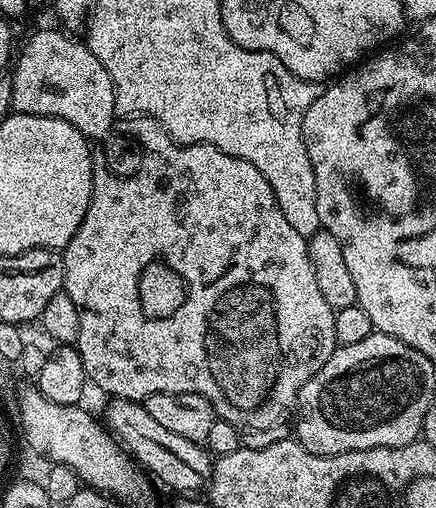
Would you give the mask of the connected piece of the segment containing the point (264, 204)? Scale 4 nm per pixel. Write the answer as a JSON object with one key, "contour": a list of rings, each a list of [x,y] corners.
{"contour":[[[123,116],[116,120],[111,126],[110,132],[94,143],[91,152],[91,171],[93,172],[91,199],[89,200],[89,208],[85,212],[85,220],[81,220],[73,240],[69,240],[69,244],[64,246],[61,251],[63,255],[63,290],[67,291],[69,299],[73,300],[73,304],[79,309],[80,324],[77,349],[81,356],[81,364],[85,364],[88,383],[92,387],[96,386],[97,389],[104,390],[107,396],[111,398],[128,398],[134,402],[142,402],[144,398],[153,396],[157,392],[205,396],[205,400],[209,400],[213,404],[216,415],[222,421],[224,418],[229,425],[244,426],[247,430],[267,430],[270,426],[277,425],[286,414],[288,417],[292,413],[295,403],[299,400],[301,388],[321,368],[321,364],[325,364],[325,360],[329,360],[329,356],[335,351],[337,345],[335,341],[336,310],[328,304],[325,296],[321,296],[321,288],[317,288],[317,276],[313,276],[313,264],[309,264],[307,239],[301,236],[301,232],[294,230],[293,224],[289,224],[289,220],[285,220],[285,212],[281,212],[277,196],[273,192],[273,188],[269,188],[269,180],[265,180],[265,176],[261,176],[261,172],[257,168],[253,168],[253,164],[249,164],[249,160],[229,156],[204,142],[184,146],[181,142],[173,141],[159,123],[146,116]]]}

